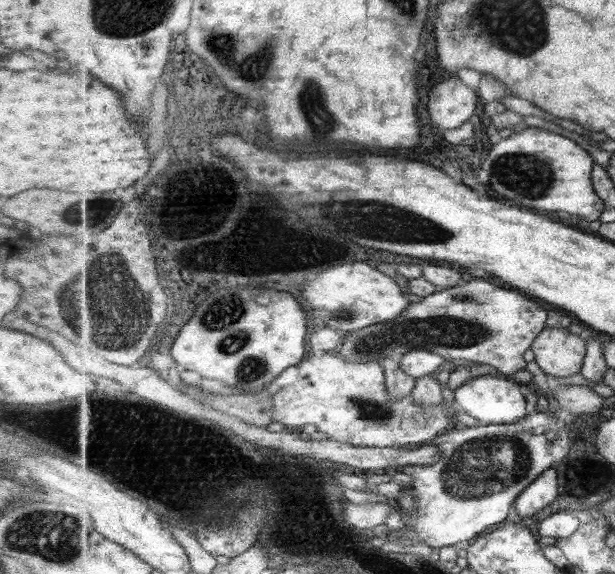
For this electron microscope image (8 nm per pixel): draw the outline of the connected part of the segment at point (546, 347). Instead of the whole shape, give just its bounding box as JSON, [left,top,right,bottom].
[531,328,588,380]

